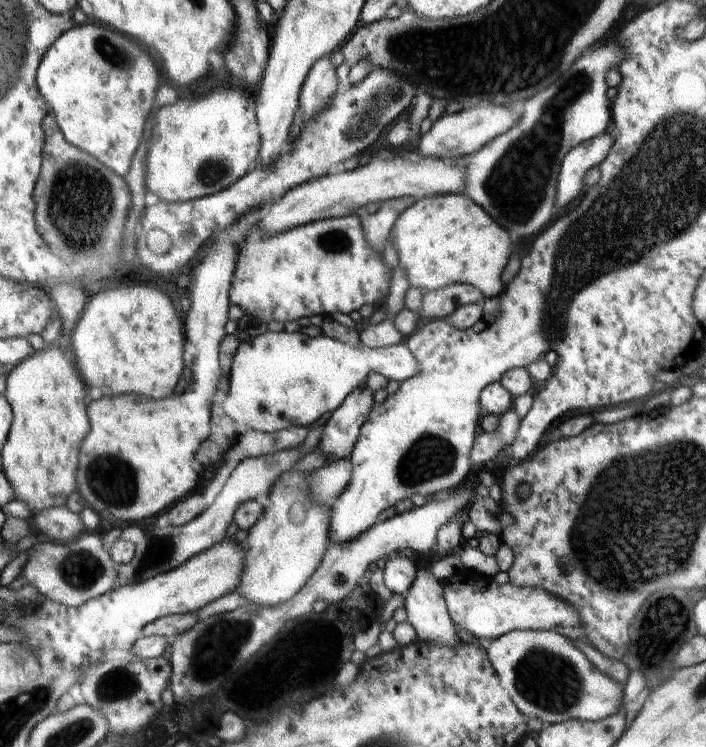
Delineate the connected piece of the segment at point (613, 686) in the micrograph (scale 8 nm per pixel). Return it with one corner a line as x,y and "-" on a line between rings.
518,629
490,642
487,656
518,712
527,719
542,720
545,726
571,719
596,722
622,708
622,684
600,672
567,637
556,632

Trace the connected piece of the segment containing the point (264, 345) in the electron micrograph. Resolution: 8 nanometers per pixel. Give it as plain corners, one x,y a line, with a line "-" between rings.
262,328
259,335
252,335
250,340
244,340
234,352
228,378
228,396
222,402
222,408
234,420
237,436
248,431
274,433
291,427
308,427
318,418
326,418
337,410
350,392
362,388
370,372
376,372
388,381
400,383
420,374
420,366
404,342
383,348
369,348
345,344
325,335
311,338
300,332
289,334
284,330
270,332

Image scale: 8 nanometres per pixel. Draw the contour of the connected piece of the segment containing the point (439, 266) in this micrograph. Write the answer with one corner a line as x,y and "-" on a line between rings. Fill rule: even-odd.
434,194
416,200
399,214
391,234
410,286
418,286
424,293
441,285
466,283
478,288
485,301
506,288
500,276
512,252
510,236
466,194

